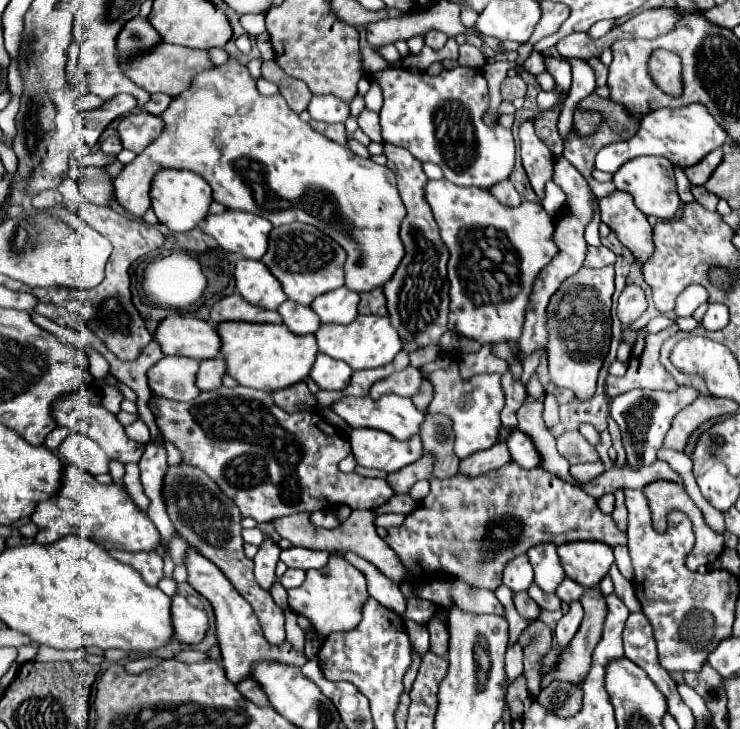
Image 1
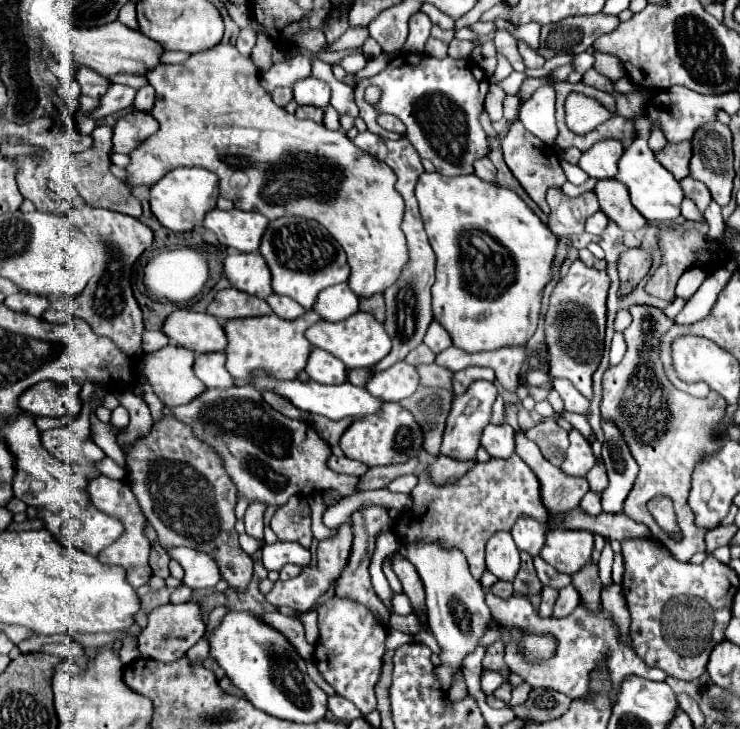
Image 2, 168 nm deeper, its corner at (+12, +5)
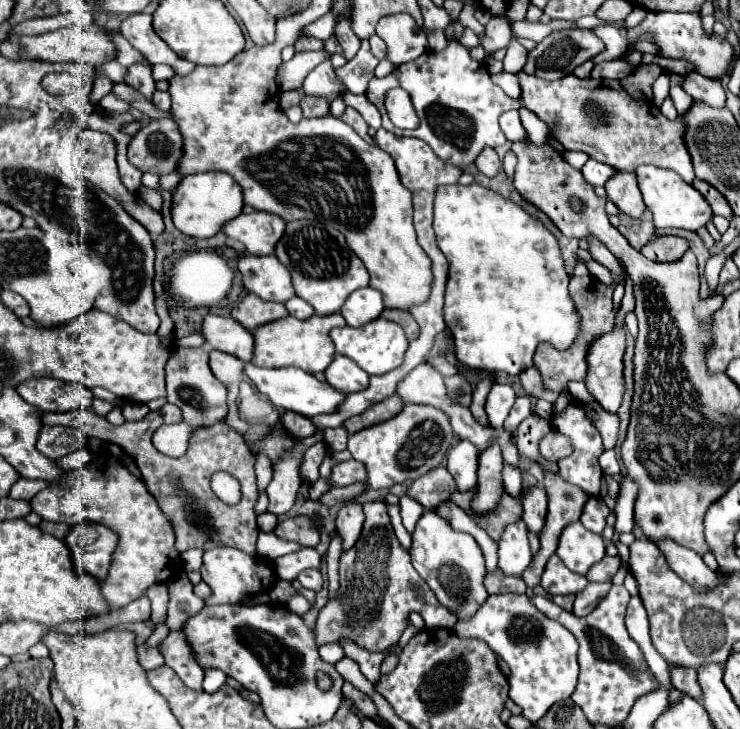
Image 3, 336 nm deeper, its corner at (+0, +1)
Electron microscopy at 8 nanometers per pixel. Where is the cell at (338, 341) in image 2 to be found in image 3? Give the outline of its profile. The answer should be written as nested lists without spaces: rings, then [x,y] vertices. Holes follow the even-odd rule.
[[[378,317],[356,329],[352,329],[348,325],[332,329],[330,339],[334,341],[336,353],[346,355],[352,361],[356,361],[368,375],[382,375],[382,373],[396,369],[404,359],[404,351],[408,349],[408,339],[406,339],[404,331],[400,329],[400,325],[396,325],[384,317]]]

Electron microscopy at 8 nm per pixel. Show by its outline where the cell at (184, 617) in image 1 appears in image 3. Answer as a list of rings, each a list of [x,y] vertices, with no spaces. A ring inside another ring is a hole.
[[[182,629],[170,631],[166,635],[166,639],[160,641],[158,649],[164,657],[164,663],[176,671],[176,675],[182,679],[182,683],[186,683],[192,689],[200,689],[204,671]]]

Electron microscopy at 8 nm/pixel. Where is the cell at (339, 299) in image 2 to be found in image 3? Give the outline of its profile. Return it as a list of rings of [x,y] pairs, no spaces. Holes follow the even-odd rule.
[[[364,287],[364,289],[354,291],[346,299],[340,313],[346,319],[346,325],[360,327],[360,325],[366,325],[372,319],[376,319],[382,309],[384,309],[384,305],[382,305],[380,291],[376,291],[372,287]]]

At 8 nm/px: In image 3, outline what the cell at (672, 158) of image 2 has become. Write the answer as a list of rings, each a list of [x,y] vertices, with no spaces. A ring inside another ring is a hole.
[[[518,73],[522,85],[522,105],[536,113],[542,121],[552,123],[560,119],[556,129],[556,139],[566,151],[584,151],[590,159],[612,165],[618,171],[634,171],[638,165],[654,165],[662,169],[676,171],[686,183],[694,181],[692,157],[684,141],[684,131],[688,123],[682,119],[668,121],[660,109],[652,103],[632,99],[616,79],[578,79],[576,75],[566,75],[556,81],[536,79],[528,73]],[[594,101],[604,113],[608,113],[608,123],[598,125],[596,117],[586,113],[584,103]]]

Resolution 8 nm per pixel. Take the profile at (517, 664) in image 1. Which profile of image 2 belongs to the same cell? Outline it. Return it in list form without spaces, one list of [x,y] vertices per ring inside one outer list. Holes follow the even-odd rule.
[[[484,671],[482,673],[482,691],[486,695],[492,695],[492,691],[496,687],[500,687],[504,683],[504,677],[500,673],[494,673],[494,671]]]

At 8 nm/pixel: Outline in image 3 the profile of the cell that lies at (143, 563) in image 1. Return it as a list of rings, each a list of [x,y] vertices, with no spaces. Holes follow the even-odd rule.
[[[96,453],[94,461],[84,469],[68,471],[60,487],[46,487],[30,501],[30,507],[46,521],[64,521],[70,527],[94,521],[104,523],[118,533],[120,541],[112,555],[108,577],[102,585],[104,597],[114,605],[114,609],[132,603],[134,599],[142,597],[148,587],[168,581],[178,571],[172,569],[180,555],[174,547],[174,533],[168,519],[162,515],[158,503],[148,493],[144,481],[134,477],[106,453]]]

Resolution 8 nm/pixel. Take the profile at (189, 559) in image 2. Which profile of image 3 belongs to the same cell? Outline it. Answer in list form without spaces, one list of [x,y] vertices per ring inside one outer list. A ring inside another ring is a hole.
[[[216,547],[216,549],[204,551],[204,563],[200,573],[202,573],[202,579],[212,587],[212,597],[206,599],[206,605],[242,603],[244,597],[266,593],[270,585],[276,581],[276,577],[272,575],[272,561],[254,559],[232,547],[220,547],[220,549]]]

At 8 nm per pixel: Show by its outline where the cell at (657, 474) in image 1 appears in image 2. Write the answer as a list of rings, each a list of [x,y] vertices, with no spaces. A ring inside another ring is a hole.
[[[522,431],[516,435],[516,455],[520,455],[538,477],[544,505],[548,505],[548,511],[554,511],[554,515],[572,511],[572,507],[578,507],[580,499],[588,493],[588,481],[584,477],[570,477],[548,463],[540,455],[536,443],[528,441]]]

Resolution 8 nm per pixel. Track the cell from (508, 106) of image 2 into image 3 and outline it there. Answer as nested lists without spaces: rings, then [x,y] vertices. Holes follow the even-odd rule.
[[[520,107],[520,121],[522,121],[522,127],[526,129],[528,133],[528,139],[536,145],[544,143],[546,141],[546,135],[548,135],[548,125],[532,111],[528,111],[526,107]]]

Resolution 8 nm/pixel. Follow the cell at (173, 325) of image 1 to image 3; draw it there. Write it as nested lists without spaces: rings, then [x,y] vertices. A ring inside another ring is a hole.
[[[206,315],[200,327],[200,335],[204,337],[206,345],[210,345],[216,351],[234,355],[242,361],[252,359],[254,351],[254,339],[248,329],[244,329],[240,323],[236,323],[232,317],[220,317],[220,315]]]

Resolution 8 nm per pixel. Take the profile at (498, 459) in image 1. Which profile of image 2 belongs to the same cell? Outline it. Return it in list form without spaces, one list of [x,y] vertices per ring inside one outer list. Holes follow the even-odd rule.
[[[438,455],[434,459],[434,463],[428,465],[428,477],[436,483],[436,485],[448,485],[454,483],[456,479],[460,479],[470,467],[474,465],[474,461],[470,463],[460,463],[456,459],[448,459],[444,455]]]

